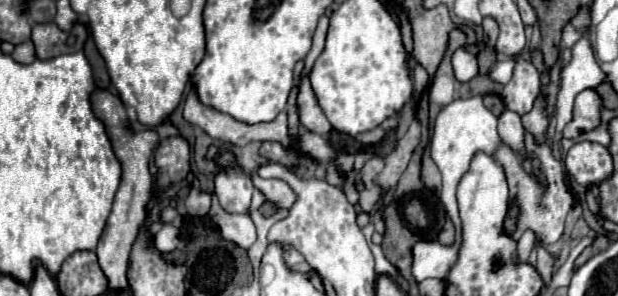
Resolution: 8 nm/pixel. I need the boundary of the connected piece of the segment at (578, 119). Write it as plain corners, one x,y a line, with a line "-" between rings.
584,90
575,99
575,106
580,111
574,111
573,118
564,128
564,138
576,138
582,132
596,128
601,120
602,101
595,90

